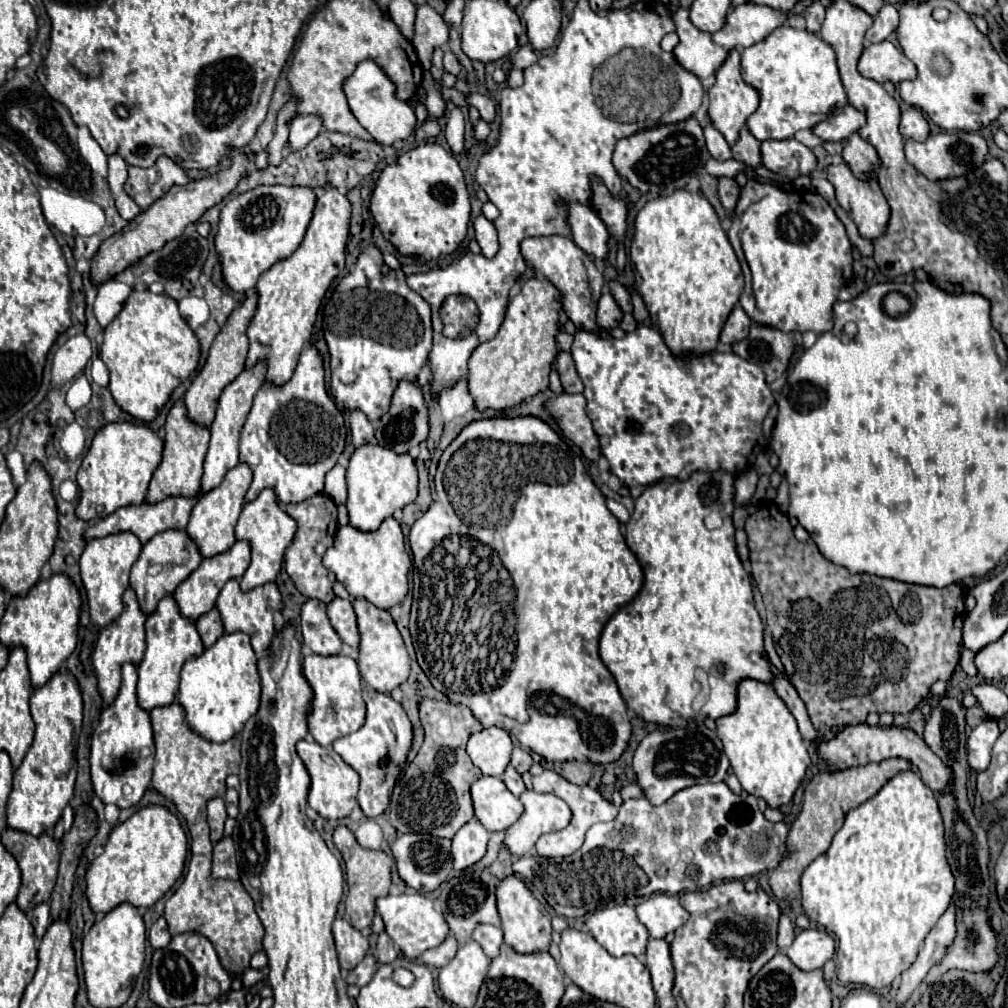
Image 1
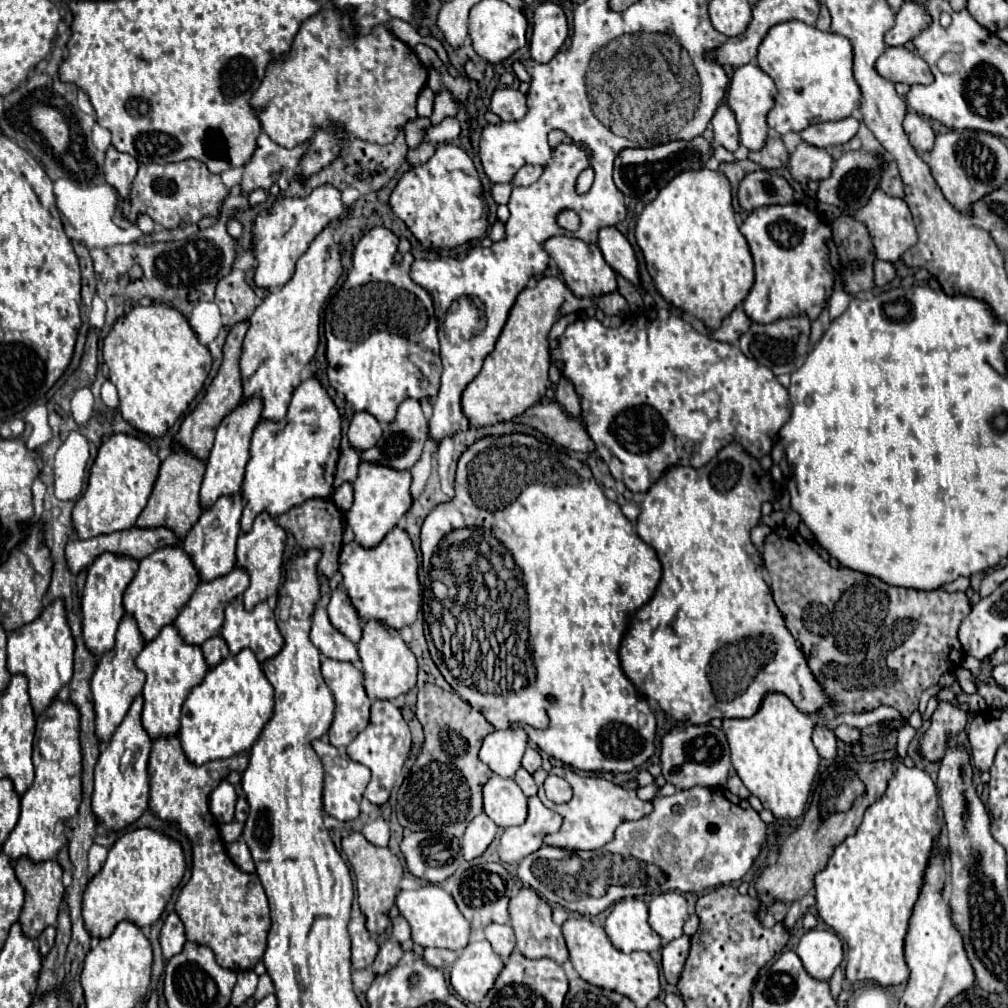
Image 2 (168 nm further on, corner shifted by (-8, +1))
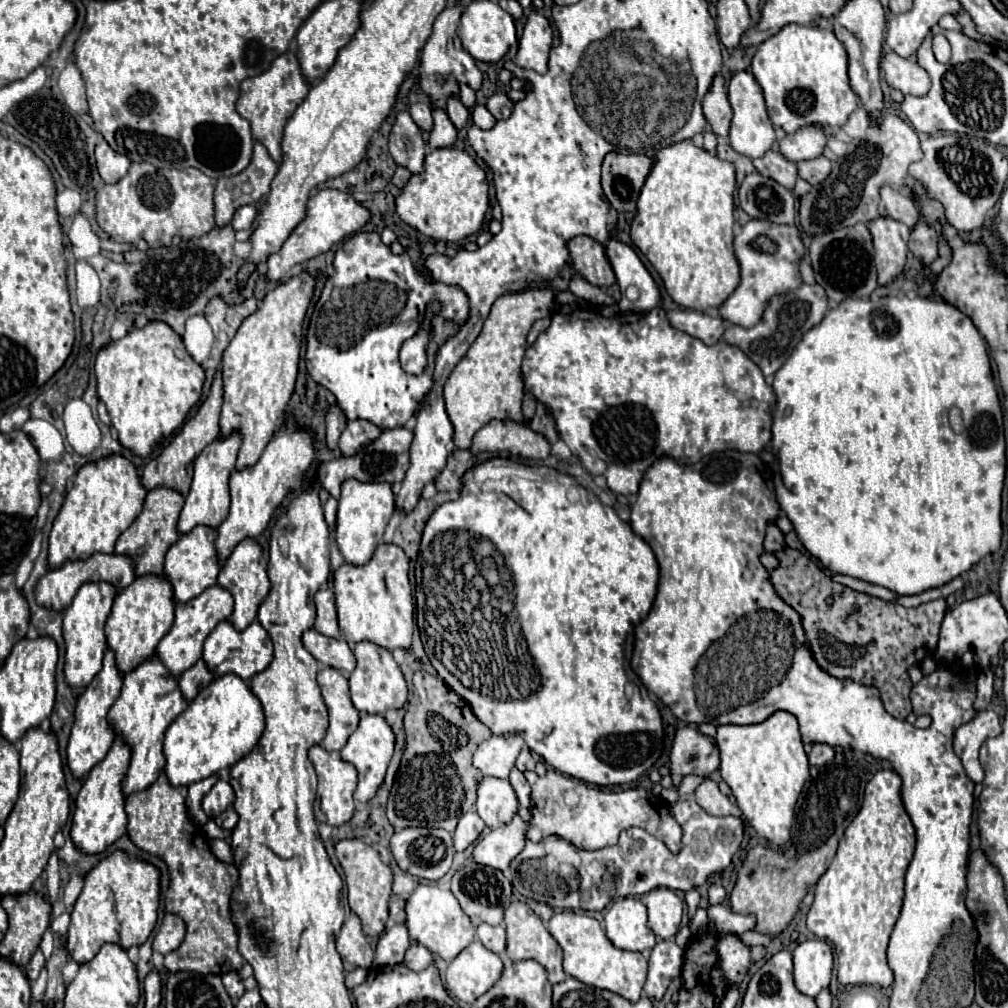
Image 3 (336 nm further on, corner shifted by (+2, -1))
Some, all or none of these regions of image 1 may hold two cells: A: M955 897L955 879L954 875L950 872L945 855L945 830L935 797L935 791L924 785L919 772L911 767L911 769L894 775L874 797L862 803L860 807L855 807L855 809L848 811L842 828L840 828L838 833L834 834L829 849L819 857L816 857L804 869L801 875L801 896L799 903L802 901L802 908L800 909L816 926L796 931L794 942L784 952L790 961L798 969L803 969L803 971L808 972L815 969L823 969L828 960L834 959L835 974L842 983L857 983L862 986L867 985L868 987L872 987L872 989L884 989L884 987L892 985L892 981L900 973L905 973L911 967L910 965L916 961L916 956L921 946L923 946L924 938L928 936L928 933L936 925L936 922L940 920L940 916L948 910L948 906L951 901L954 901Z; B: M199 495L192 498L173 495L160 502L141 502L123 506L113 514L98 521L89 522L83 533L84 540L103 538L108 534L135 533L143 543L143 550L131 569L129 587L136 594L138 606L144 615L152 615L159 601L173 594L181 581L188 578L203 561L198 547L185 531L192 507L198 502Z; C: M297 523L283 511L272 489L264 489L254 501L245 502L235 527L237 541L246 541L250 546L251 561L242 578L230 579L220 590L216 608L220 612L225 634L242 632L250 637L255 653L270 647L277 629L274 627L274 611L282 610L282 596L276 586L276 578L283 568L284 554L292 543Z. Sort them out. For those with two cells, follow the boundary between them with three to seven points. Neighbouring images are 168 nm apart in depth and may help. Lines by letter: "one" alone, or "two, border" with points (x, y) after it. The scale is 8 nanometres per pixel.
A: two, border (815, 926), (824, 928), (833, 936), (835, 940), (834, 958)
B: two, border (184, 530), (169, 528), (154, 534), (143, 544)
C: two, border (238, 579), (238, 584), (244, 591), (254, 588), (259, 584), (274, 582)

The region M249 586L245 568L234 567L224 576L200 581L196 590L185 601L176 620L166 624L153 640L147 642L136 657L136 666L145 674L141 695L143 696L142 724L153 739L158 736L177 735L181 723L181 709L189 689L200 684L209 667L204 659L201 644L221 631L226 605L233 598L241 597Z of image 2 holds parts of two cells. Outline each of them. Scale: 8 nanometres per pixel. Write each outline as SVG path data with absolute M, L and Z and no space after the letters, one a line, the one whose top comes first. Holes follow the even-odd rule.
M234 567L232 571L224 576L217 576L213 580L200 581L196 590L185 601L184 607L180 609L174 625L179 628L180 636L184 637L190 644L201 645L208 638L213 638L221 631L221 626L225 617L226 605L233 598L241 597L245 588L249 586L249 575L245 568Z
M174 623L166 624L153 640L147 642L136 657L136 666L145 674L142 724L153 739L177 735L181 723L181 709L189 689L200 684L209 667L201 645L190 644L179 634Z

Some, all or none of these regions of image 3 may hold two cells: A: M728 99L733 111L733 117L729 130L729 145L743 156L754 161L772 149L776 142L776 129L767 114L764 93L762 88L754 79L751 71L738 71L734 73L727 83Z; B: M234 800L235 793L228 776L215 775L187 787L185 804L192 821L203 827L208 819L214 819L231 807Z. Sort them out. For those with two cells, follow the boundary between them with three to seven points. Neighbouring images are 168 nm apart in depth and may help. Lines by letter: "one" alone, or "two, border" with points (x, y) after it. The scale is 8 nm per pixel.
A: one
B: two, border (220, 776), (201, 799), (201, 808), (209, 818)

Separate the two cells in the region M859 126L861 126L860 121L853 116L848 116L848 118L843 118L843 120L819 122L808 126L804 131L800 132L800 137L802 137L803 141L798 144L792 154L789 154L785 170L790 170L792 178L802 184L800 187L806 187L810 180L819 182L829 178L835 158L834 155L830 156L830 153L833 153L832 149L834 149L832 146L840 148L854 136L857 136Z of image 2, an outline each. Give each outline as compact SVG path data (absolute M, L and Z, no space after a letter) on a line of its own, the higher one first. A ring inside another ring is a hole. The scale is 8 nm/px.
M848 116L843 120L812 124L800 132L800 137L803 142L807 142L811 146L832 150L834 149L832 146L840 148L854 136L857 136L859 126L861 126L860 121L853 116Z
M800 142L796 150L789 154L785 170L790 170L792 178L806 187L812 181L821 181L831 176L835 156L830 156L832 150L811 146Z

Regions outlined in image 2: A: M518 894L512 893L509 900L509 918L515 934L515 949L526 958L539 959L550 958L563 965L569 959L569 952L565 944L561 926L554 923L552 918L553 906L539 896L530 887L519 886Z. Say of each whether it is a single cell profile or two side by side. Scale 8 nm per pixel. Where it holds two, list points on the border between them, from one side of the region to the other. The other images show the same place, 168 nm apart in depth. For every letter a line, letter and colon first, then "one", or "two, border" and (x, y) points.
A: one

